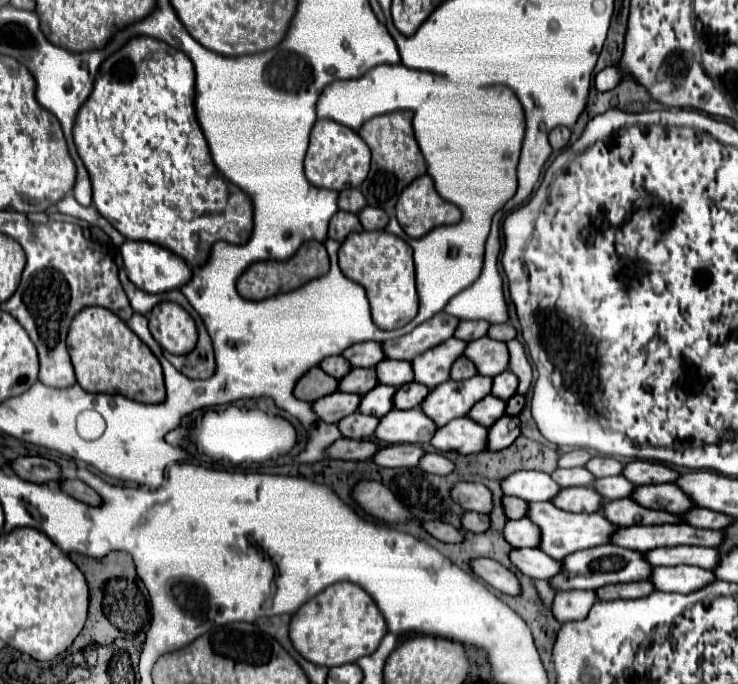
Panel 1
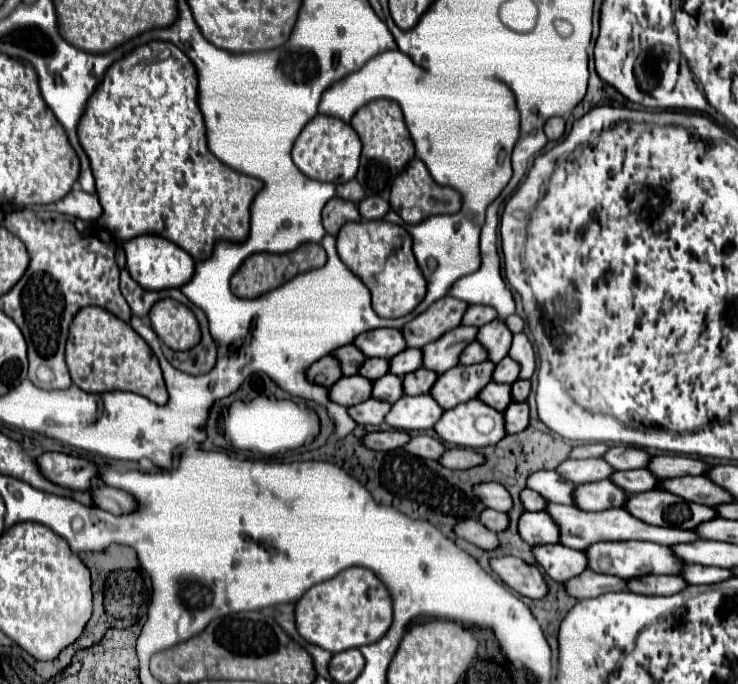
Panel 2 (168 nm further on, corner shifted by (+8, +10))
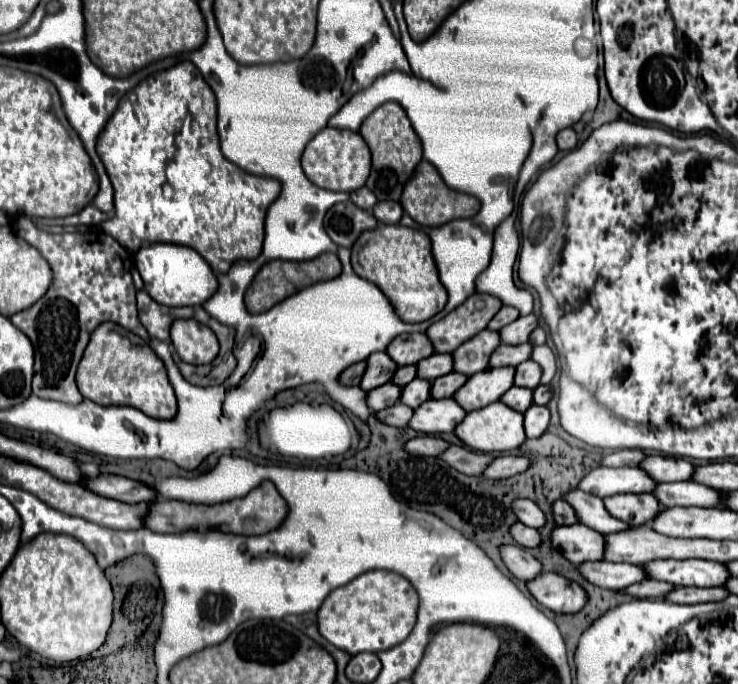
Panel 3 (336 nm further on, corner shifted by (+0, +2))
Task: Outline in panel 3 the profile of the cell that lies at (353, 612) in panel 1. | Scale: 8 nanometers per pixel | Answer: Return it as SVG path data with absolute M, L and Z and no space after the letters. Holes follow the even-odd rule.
M367 571L327 595L327 599L317 611L317 629L321 637L325 637L331 645L335 645L337 649L343 649L349 655L357 655L363 651L377 653L399 645L411 633L417 617L417 605L419 605L417 593L405 577L391 571Z

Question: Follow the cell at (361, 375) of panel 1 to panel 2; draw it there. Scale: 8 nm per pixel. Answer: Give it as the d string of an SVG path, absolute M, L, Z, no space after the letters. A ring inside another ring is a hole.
M369 359L365 363L365 367L361 367L361 375L369 377L371 381L383 377L385 373L389 373L389 361L387 359Z

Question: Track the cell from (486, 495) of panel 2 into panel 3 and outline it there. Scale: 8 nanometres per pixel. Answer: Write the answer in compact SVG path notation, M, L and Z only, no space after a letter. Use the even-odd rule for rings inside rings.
M517 499L517 501L513 501L511 509L517 515L517 519L529 527L539 529L545 525L545 515L541 513L541 509L531 499Z

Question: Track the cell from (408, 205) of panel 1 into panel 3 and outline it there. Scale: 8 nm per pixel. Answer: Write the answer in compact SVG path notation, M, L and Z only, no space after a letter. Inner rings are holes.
M421 161L415 167L413 177L409 179L409 183L403 189L401 205L403 205L403 211L413 221L417 221L419 225L425 225L425 227L445 225L445 223L453 221L453 219L469 219L469 217L473 217L479 211L479 201L475 197L471 197L471 195L465 195L465 193L459 193L459 191L449 189L443 183L443 179L437 173L437 169L429 161Z

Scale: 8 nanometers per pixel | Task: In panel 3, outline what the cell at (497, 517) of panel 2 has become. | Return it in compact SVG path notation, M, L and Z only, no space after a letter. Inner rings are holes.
M519 521L511 525L509 533L511 533L511 537L513 537L521 547L537 547L539 541L541 541L537 529L531 529L531 527L527 527L527 525L519 523Z

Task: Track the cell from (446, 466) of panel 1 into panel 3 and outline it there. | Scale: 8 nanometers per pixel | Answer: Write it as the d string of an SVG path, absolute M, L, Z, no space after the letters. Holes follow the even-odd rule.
M497 455L487 467L483 477L489 479L505 479L517 473L523 473L529 467L527 457L515 457L515 455Z

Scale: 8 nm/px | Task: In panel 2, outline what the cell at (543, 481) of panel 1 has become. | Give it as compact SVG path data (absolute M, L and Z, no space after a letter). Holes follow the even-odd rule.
M537 471L537 473L533 473L527 481L527 487L535 489L537 493L541 493L551 503L575 505L575 501L573 501L575 485L571 481L565 481L555 471Z

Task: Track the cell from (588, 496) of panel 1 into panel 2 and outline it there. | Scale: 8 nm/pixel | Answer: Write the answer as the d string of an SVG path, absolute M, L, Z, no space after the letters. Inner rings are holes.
M597 481L577 487L577 507L585 511L605 511L611 507L625 507L629 495L613 485L613 481Z

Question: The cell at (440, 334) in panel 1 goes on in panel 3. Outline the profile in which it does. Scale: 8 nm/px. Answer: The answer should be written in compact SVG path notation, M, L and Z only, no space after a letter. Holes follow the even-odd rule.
M471 295L463 305L453 309L443 319L435 321L425 335L429 337L435 353L453 353L463 341L483 331L489 319L501 309L501 301L493 295Z

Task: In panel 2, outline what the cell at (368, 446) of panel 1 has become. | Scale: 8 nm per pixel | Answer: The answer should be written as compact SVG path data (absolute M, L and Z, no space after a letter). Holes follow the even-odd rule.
M377 431L365 437L365 445L369 445L369 449L375 451L391 451L407 445L409 439L411 435L405 431Z

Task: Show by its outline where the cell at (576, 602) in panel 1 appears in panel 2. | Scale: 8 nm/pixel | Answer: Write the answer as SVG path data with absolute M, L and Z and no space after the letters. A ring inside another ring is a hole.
M581 573L581 577L573 577L573 581L565 583L569 595L577 599L587 599L587 597L599 597L609 591L625 591L627 581L615 575L601 575L601 573Z

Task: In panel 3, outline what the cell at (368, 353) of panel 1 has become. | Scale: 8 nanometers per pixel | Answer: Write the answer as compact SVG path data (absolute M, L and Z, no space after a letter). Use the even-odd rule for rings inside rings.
M405 333L401 337L395 337L389 343L389 349L385 349L397 365L415 365L421 359L429 357L433 353L433 347L425 333Z

